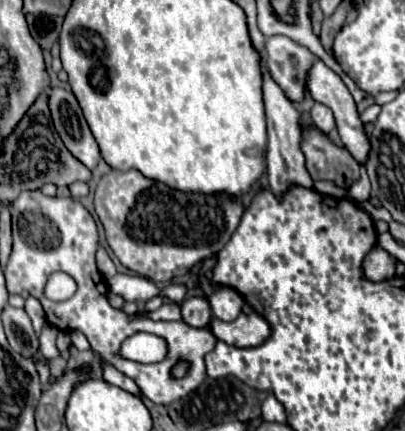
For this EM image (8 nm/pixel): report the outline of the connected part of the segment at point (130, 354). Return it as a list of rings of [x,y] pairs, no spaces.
[[[137,333],[125,339],[119,347],[119,357],[137,363],[159,363],[167,357],[167,341],[151,333]]]

